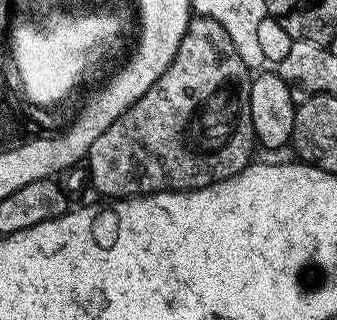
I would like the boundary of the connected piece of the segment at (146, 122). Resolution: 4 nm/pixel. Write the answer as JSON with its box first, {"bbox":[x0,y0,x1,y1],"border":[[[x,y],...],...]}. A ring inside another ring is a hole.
{"bbox":[87,16,255,199],"border":[[[194,16],[185,35],[189,39],[182,41],[177,60],[169,66],[169,72],[153,84],[151,96],[141,97],[122,117],[115,119],[115,123],[111,123],[111,127],[107,127],[107,131],[103,131],[95,143],[91,143],[87,154],[89,180],[92,188],[97,188],[105,199],[202,189],[243,172],[254,160],[255,134],[249,106],[249,66],[243,63],[235,43],[231,43],[215,19]]]}

